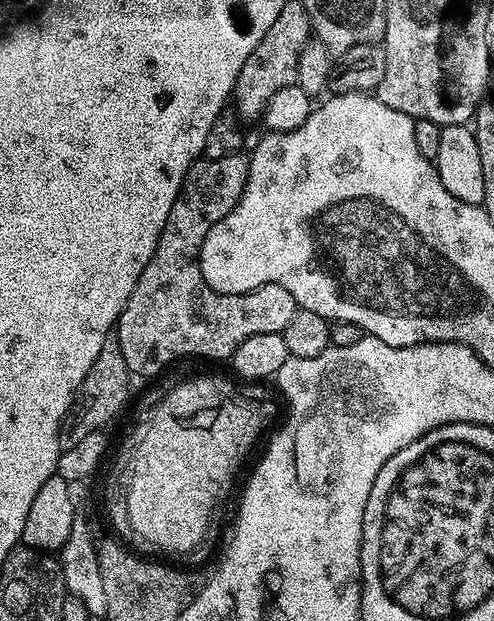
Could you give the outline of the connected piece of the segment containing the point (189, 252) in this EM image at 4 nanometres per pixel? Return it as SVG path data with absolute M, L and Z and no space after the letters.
M243 153L216 159L199 157L188 169L183 187L177 193L177 201L173 201L173 209L169 209L169 221L165 221L165 229L161 229L161 241L157 241L157 249L153 249L149 265L145 265L141 277L137 277L137 285L117 324L121 354L125 357L125 365L131 370L132 376L159 375L174 359L183 359L186 355L227 361L237 349L237 345L241 345L241 341L257 337L257 333L281 333L285 325L289 325L289 320L297 309L293 293L289 293L289 289L270 283L249 293L222 295L209 289L209 285L205 285L205 277L201 277L201 245L211 226L235 208L248 177L249 159Z

